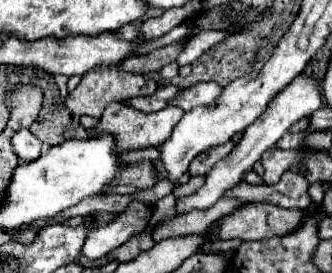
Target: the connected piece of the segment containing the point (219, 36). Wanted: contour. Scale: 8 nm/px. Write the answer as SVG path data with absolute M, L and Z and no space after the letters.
M202 30L192 37L180 51L176 60L179 66L190 64L194 72L194 62L198 62L208 50L229 35L222 30Z

